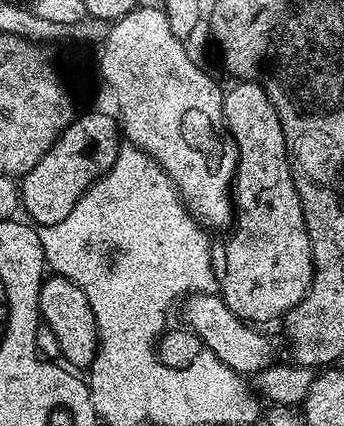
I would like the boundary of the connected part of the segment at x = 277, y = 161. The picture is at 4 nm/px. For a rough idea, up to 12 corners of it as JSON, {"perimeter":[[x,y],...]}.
{"perimeter":[[259,83],[224,92],[235,222],[216,294],[253,325],[313,280],[283,125]]}

